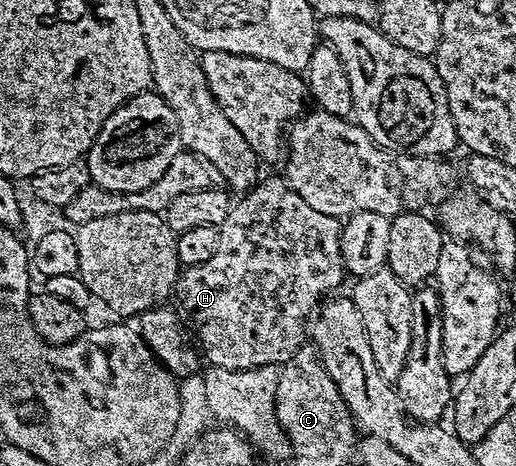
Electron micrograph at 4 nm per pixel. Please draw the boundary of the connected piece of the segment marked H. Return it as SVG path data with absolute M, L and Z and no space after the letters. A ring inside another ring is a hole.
M282 178L259 179L249 192L237 199L231 203L228 218L224 218L217 228L216 250L212 258L191 268L183 267L172 293L179 317L196 340L198 335L197 343L205 363L229 372L286 364L288 358L307 343L308 321L327 297L341 289L338 287L344 277L343 221L339 217L312 210L312 206L308 206L308 202L304 202L304 198L300 198L300 194L296 194Z

